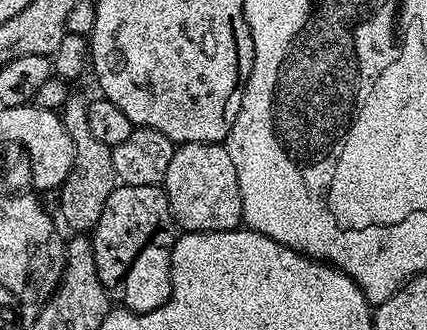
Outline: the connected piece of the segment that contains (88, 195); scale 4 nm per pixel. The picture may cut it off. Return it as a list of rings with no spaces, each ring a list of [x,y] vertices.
[[[77,93],[70,94],[69,100],[59,112],[63,125],[67,129],[67,133],[71,133],[71,141],[75,145],[75,161],[71,165],[71,173],[67,173],[64,183],[60,186],[61,210],[59,212],[60,218],[65,218],[66,225],[73,233],[92,232],[99,221],[99,216],[103,213],[103,205],[107,205],[107,197],[111,197],[113,190],[119,186],[113,164],[113,148],[103,145],[103,141],[99,141],[99,137],[95,137],[95,133],[91,133],[91,125],[87,121],[88,112],[89,103],[81,100]]]

